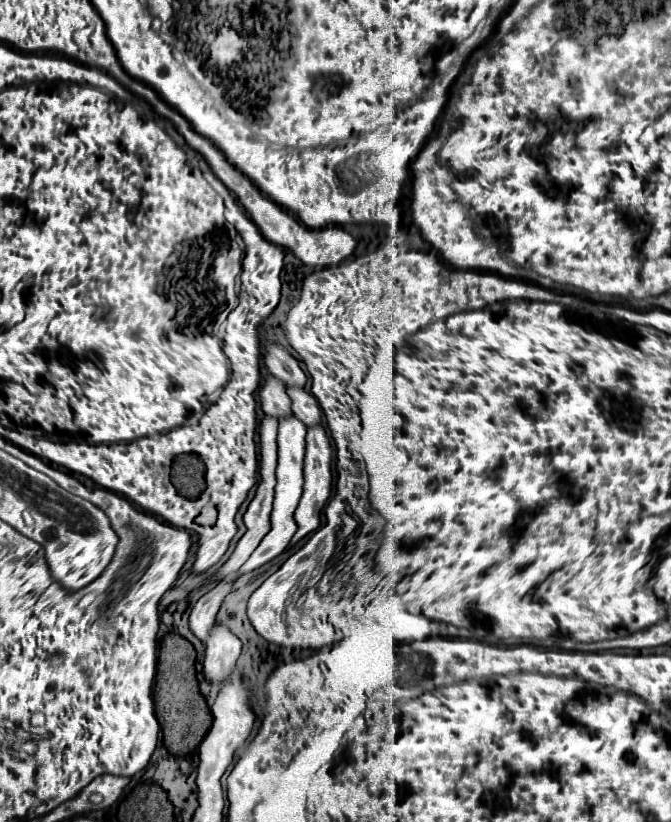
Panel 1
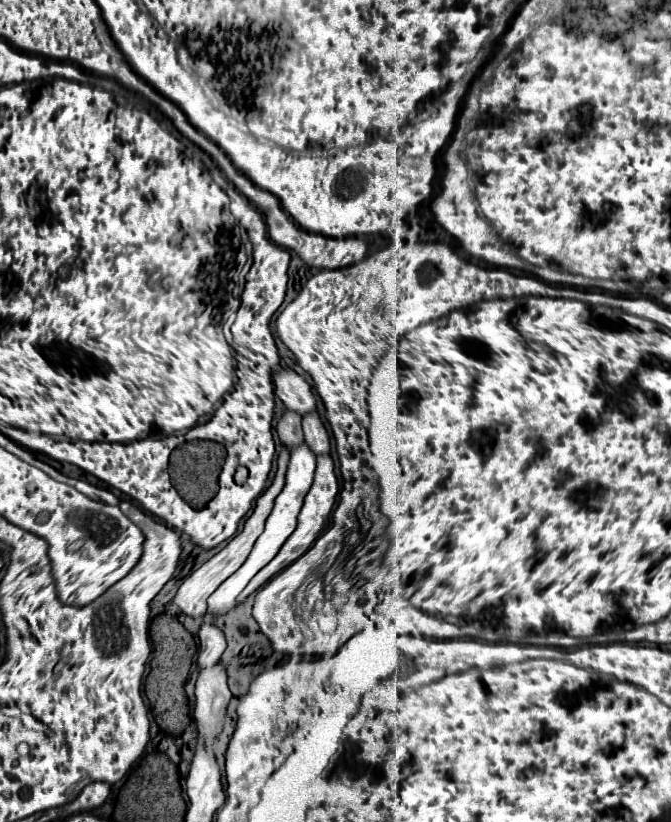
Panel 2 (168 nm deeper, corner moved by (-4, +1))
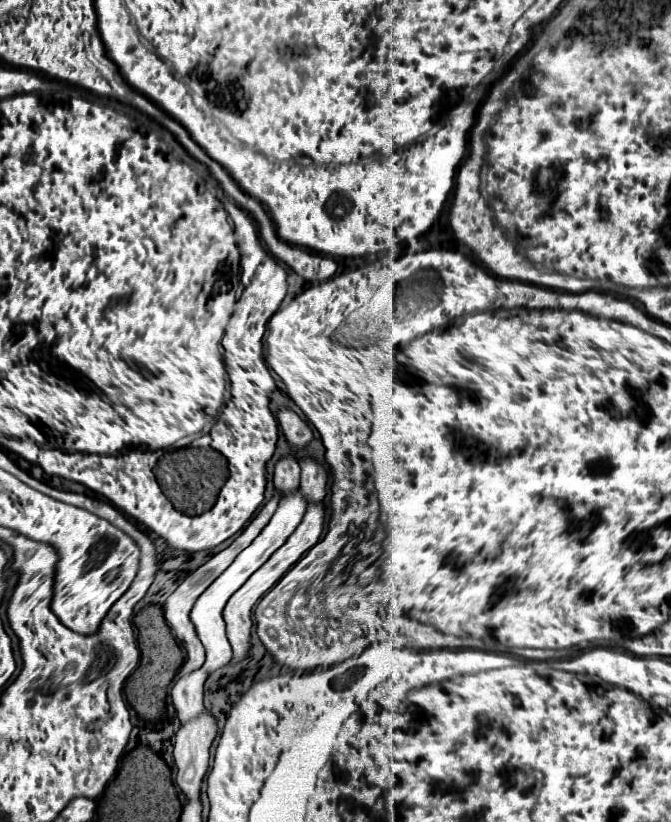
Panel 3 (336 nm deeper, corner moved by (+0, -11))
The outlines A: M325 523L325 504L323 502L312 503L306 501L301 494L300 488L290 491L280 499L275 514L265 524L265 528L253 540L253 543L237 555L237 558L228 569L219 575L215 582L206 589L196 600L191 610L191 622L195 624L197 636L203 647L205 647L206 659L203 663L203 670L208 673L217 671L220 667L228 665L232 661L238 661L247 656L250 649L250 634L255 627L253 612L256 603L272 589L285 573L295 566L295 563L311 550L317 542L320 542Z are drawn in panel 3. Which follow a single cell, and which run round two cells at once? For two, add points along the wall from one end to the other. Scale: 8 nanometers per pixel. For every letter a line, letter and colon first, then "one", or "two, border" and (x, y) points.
A: two, border (308, 502), (301, 520), (292, 532), (227, 600), (223, 608), (225, 634), (233, 660)

